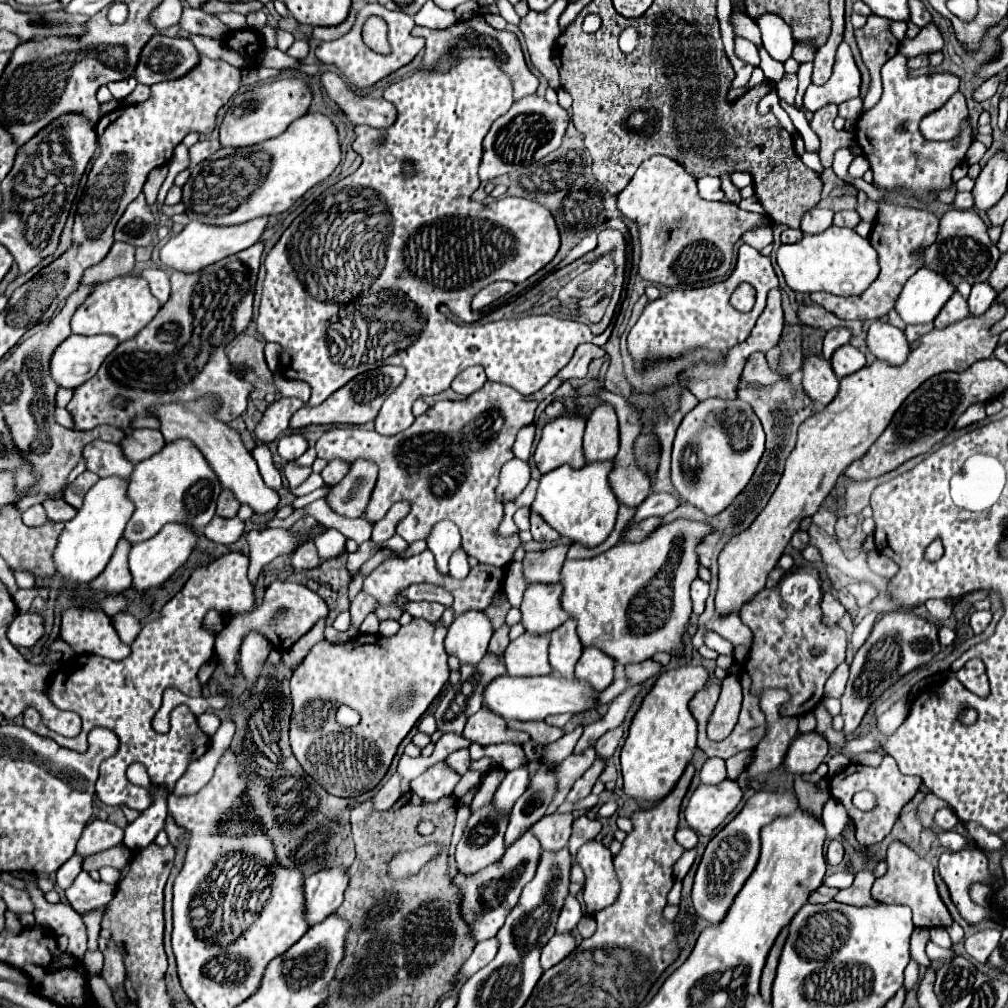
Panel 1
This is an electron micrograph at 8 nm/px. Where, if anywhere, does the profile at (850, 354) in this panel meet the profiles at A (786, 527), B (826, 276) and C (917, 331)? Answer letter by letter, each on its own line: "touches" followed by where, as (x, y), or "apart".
A: touches (853, 372)
B: apart
C: apart

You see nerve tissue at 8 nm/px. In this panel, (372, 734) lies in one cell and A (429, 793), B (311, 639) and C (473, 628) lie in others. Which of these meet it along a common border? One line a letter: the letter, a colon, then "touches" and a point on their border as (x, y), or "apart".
A: apart
B: touches (307, 653)
C: touches (443, 643)

